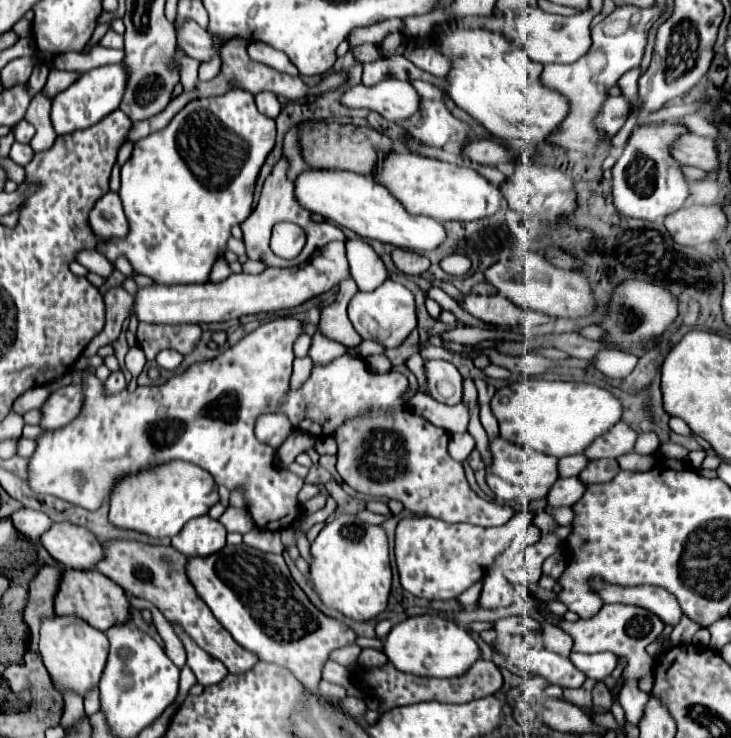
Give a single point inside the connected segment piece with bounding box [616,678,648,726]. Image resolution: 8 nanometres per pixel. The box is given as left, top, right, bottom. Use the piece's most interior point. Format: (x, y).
(632, 699)

